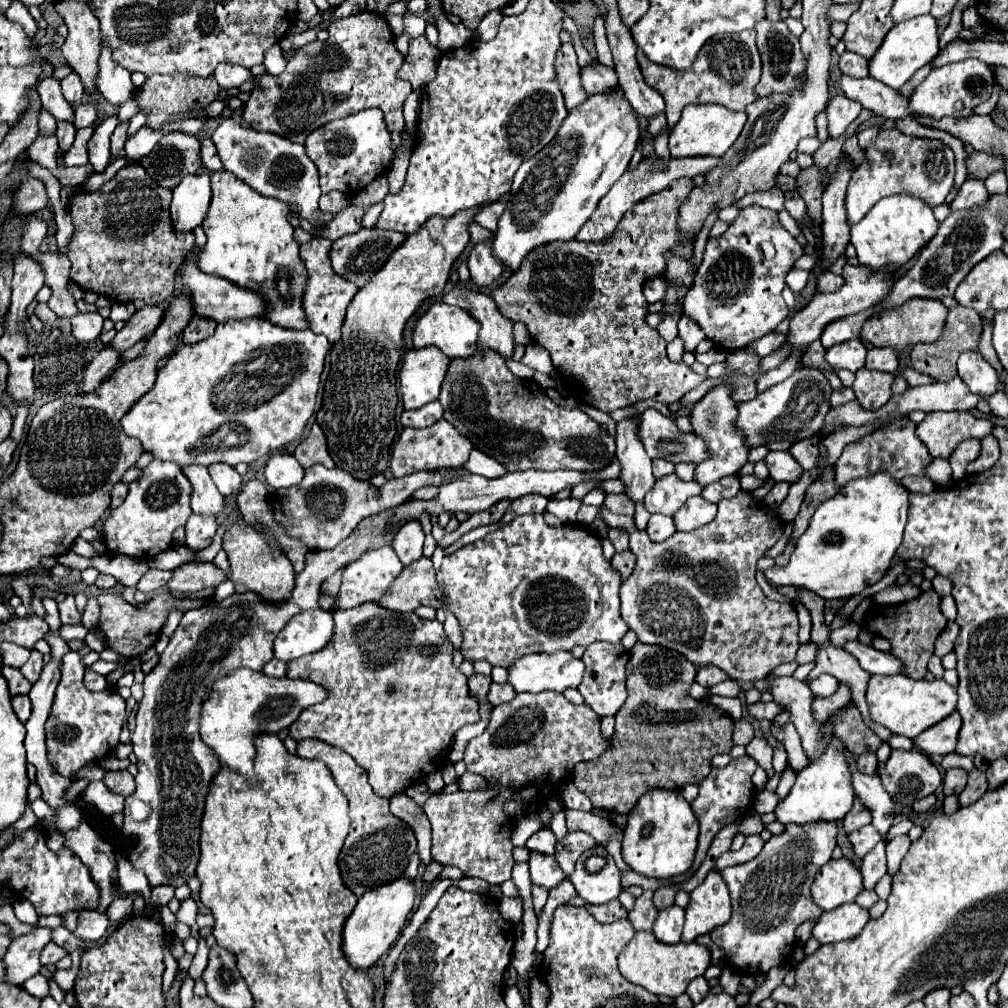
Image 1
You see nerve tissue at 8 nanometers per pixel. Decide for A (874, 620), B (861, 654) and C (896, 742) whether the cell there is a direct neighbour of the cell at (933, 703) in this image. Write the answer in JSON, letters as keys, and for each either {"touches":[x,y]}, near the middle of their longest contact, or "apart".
{"A":{"touches":[911,677]},"B":{"touches":[885,675]},"C":{"touches":[902,735]}}

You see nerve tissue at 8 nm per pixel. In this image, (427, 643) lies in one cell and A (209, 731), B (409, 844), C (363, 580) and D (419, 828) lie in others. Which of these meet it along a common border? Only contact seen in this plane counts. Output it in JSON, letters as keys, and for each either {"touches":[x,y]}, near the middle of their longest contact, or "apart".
{"A":{"touches":[312,703]},"B":{"touches":[353,759]},"C":{"touches":[355,606]},"D":{"touches":[396,795]}}

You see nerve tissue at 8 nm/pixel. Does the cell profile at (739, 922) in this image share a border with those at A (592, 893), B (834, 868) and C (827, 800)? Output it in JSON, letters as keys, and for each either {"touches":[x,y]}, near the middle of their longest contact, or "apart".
{"A":"apart","B":{"touches":[811,886]},"C":{"touches":[810,821]}}

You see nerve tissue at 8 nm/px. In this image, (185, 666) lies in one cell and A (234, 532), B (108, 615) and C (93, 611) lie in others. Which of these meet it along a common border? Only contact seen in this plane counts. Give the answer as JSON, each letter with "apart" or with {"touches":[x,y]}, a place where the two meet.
{"A":{"touches":[269,602]},"B":{"touches":[193,608]},"C":"apart"}

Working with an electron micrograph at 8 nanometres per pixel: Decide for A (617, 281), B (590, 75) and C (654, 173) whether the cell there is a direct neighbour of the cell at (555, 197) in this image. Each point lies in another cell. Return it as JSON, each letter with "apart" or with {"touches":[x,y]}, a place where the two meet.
{"A":{"touches":[541,246]},"B":{"touches":[603,93]},"C":{"touches":[600,202]}}

